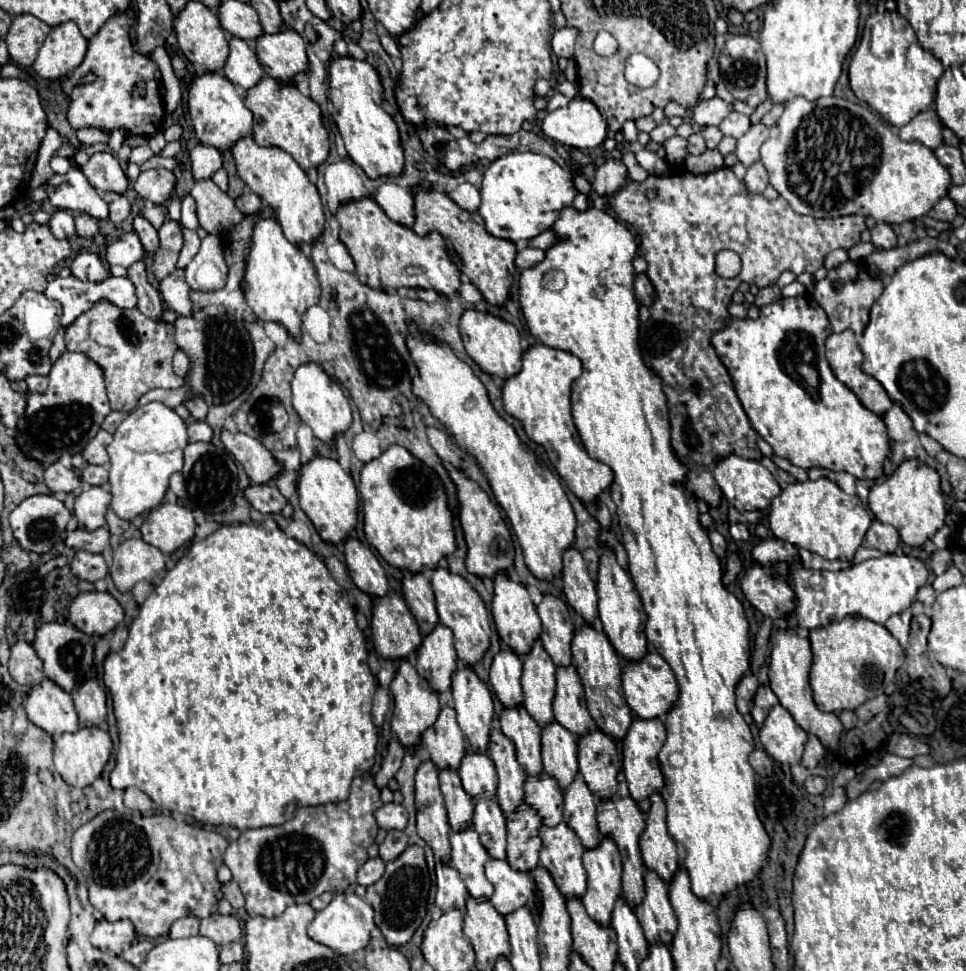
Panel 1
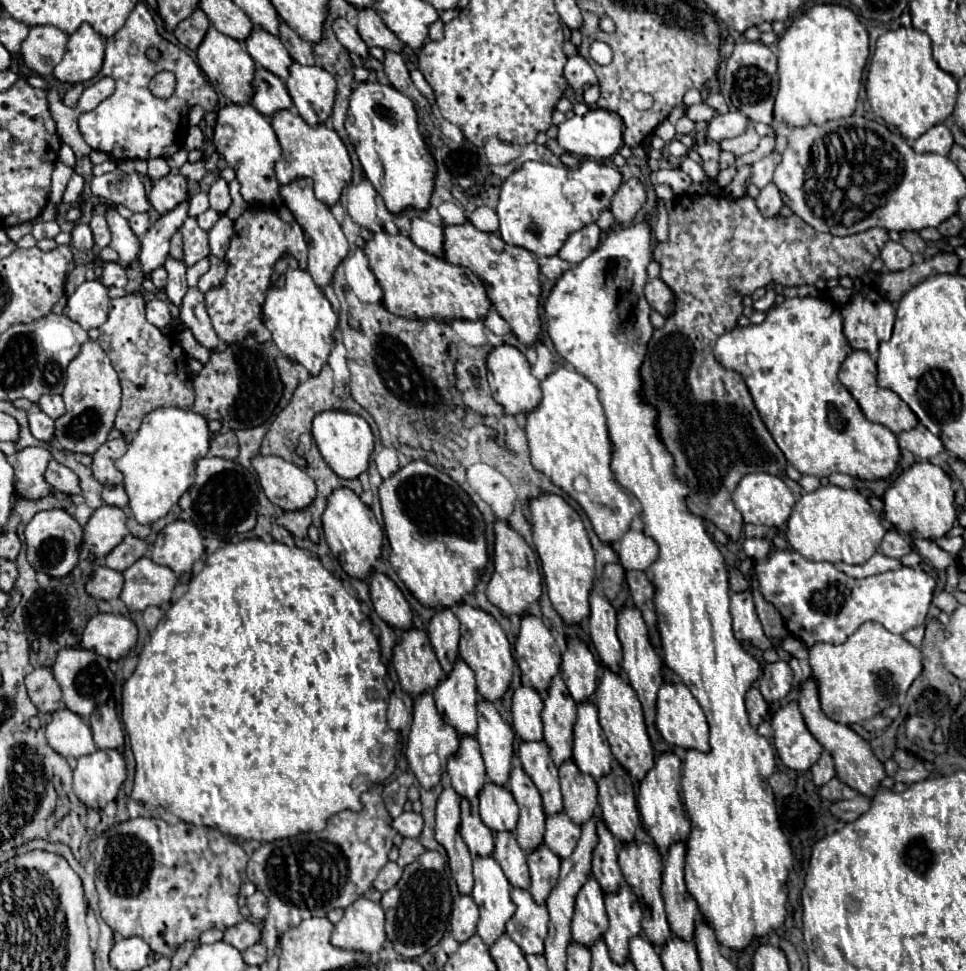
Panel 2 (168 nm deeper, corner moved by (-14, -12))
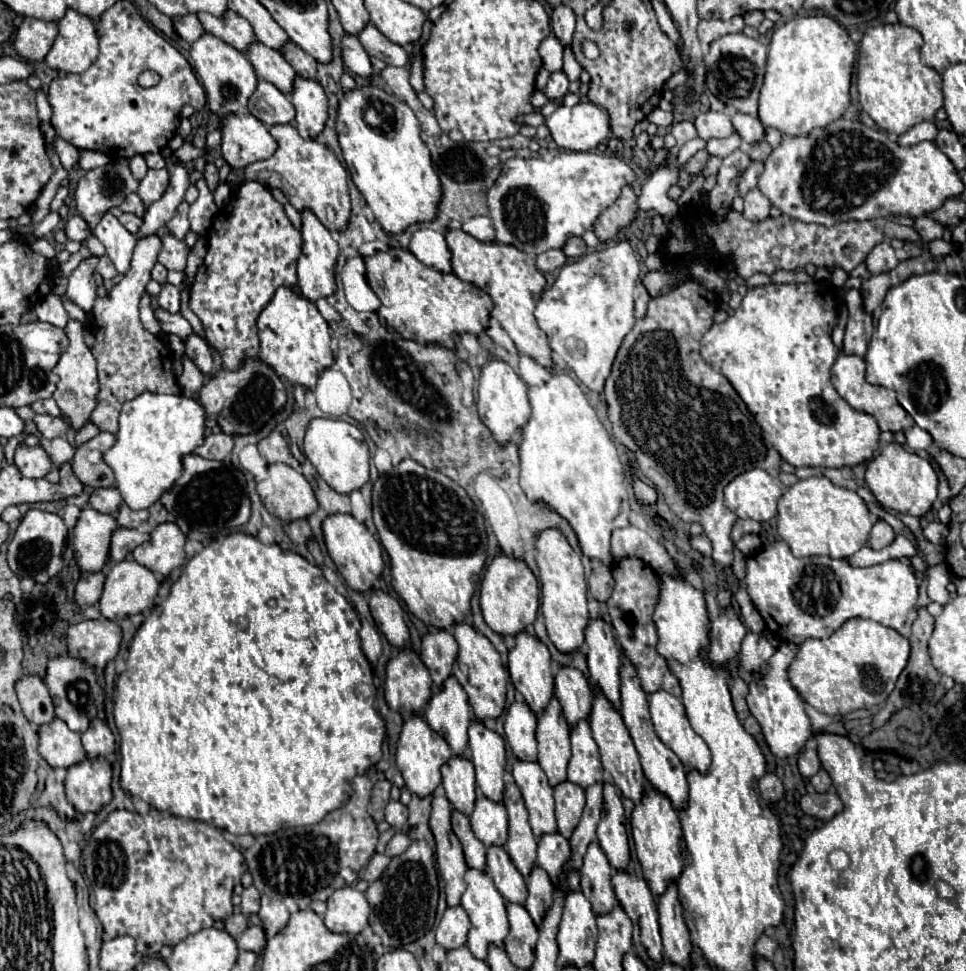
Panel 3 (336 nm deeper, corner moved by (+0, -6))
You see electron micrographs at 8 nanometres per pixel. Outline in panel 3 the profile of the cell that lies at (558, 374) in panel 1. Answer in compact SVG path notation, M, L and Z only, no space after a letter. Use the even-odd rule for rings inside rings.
M554 372L542 386L528 386L528 398L532 406L530 420L522 426L520 440L520 486L530 500L544 500L560 516L564 516L580 542L582 552L588 558L598 558L604 564L612 564L610 558L610 534L614 528L628 526L628 492L624 486L624 470L606 428L600 424L594 408L580 390L578 382L566 372Z

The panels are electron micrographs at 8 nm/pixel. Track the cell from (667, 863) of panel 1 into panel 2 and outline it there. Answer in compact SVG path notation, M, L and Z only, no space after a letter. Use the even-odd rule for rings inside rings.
M682 842L674 844L664 862L662 894L672 934L676 938L684 938L686 942L690 942L694 938L694 928L698 922L698 906L696 902L692 902L692 896L686 890L684 858L686 858L684 844Z

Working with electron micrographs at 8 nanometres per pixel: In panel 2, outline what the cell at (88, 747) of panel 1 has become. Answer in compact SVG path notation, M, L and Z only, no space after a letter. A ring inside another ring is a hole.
M96 750L78 758L74 768L74 792L94 810L102 810L112 802L126 780L124 758L116 750Z

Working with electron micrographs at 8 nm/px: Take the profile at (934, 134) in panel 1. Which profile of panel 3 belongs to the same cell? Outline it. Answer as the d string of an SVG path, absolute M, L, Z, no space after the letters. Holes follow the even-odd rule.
M920 122L916 126L912 126L908 132L900 134L898 136L898 144L902 146L914 146L918 142L924 142L924 140L934 140L938 134L938 128L934 122Z

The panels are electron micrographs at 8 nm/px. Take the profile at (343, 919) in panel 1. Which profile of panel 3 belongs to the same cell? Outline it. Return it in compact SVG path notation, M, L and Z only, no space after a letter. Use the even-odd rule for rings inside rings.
M344 886L328 898L324 924L330 932L360 934L368 926L370 912L372 908L366 902L364 892L358 892L352 886Z

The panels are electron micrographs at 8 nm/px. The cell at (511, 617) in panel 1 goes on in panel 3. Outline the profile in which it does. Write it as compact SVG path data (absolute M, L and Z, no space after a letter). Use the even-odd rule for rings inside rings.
M516 634L516 644L508 652L508 672L526 704L536 714L542 712L552 698L554 678L550 670L550 652L534 634Z

